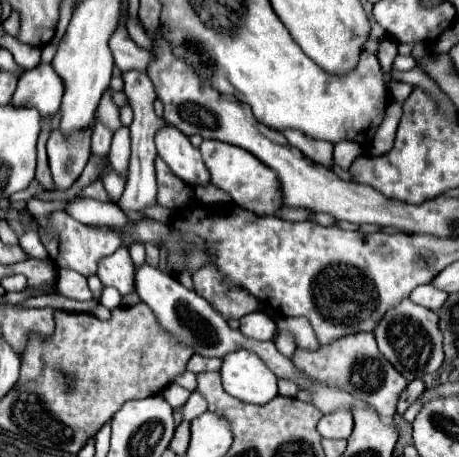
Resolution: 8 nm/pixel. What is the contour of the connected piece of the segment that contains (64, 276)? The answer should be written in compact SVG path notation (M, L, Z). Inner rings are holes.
M59 268L59 274L57 274L57 292L67 296L67 298L73 298L73 300L99 300L87 288L85 276L77 274L75 270L65 270L65 268Z

